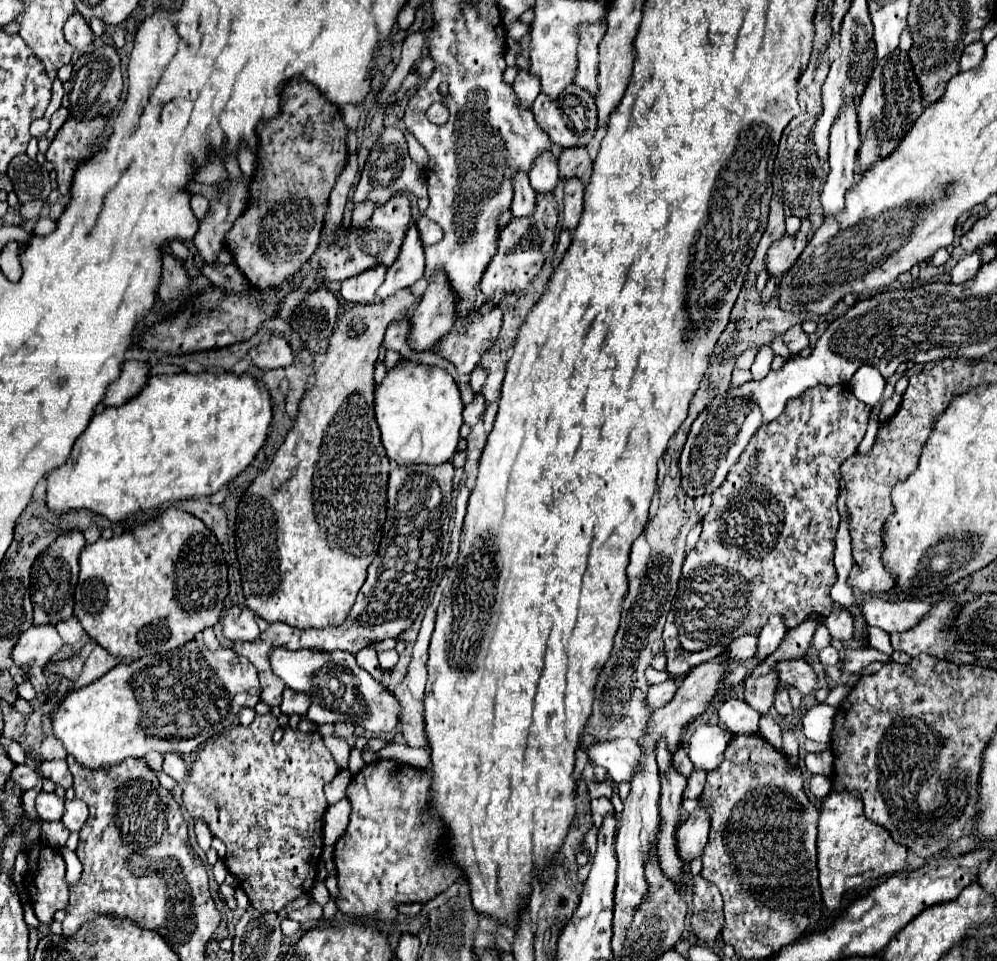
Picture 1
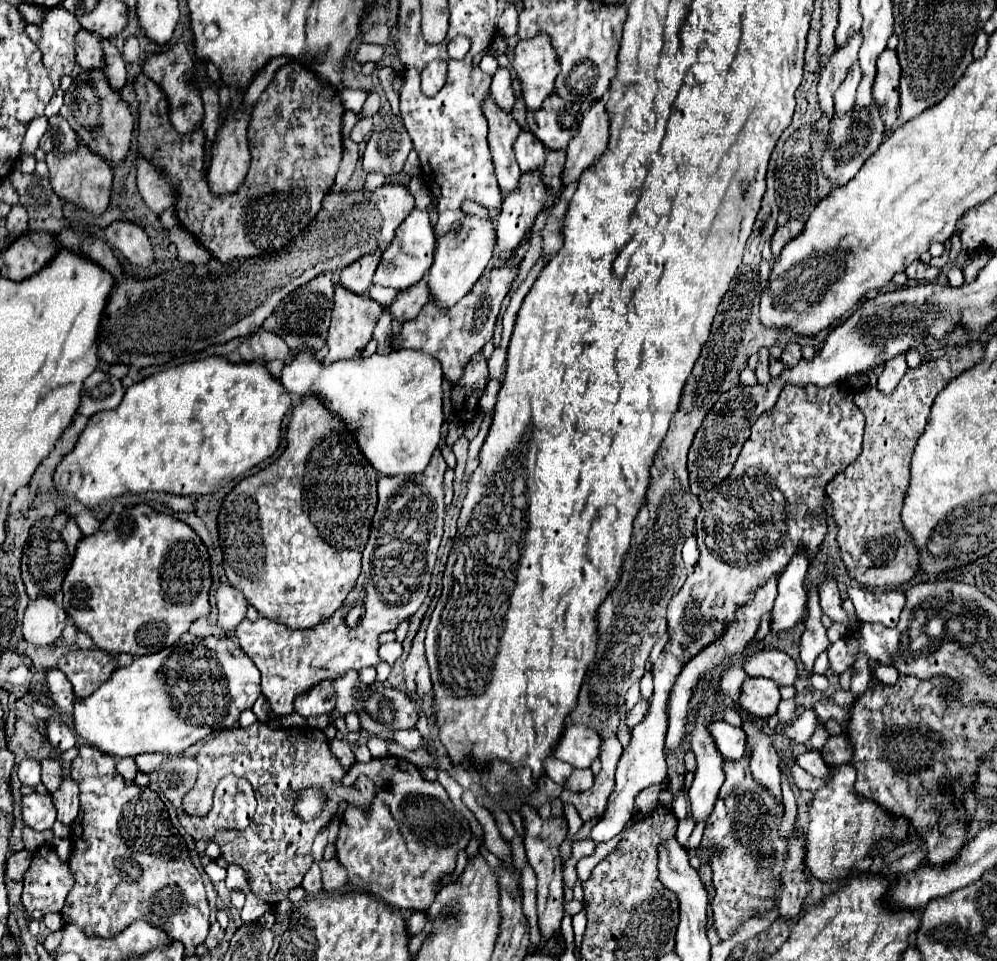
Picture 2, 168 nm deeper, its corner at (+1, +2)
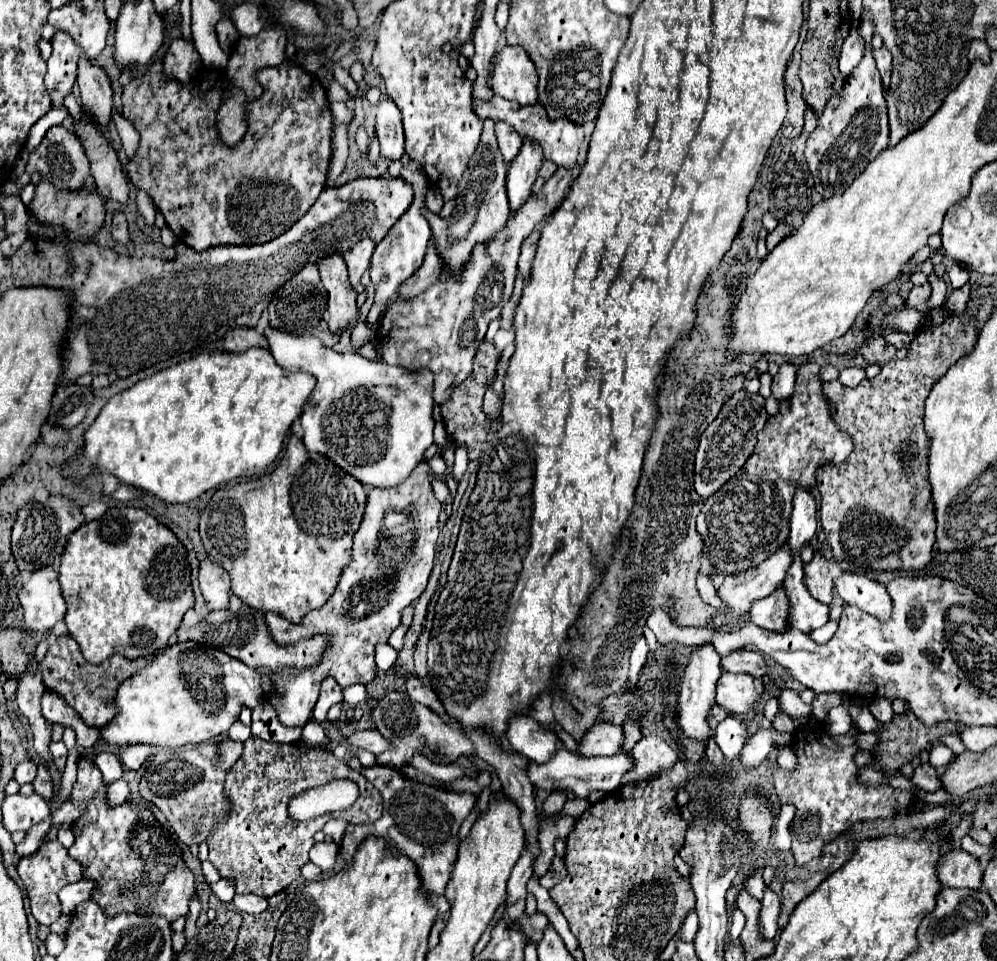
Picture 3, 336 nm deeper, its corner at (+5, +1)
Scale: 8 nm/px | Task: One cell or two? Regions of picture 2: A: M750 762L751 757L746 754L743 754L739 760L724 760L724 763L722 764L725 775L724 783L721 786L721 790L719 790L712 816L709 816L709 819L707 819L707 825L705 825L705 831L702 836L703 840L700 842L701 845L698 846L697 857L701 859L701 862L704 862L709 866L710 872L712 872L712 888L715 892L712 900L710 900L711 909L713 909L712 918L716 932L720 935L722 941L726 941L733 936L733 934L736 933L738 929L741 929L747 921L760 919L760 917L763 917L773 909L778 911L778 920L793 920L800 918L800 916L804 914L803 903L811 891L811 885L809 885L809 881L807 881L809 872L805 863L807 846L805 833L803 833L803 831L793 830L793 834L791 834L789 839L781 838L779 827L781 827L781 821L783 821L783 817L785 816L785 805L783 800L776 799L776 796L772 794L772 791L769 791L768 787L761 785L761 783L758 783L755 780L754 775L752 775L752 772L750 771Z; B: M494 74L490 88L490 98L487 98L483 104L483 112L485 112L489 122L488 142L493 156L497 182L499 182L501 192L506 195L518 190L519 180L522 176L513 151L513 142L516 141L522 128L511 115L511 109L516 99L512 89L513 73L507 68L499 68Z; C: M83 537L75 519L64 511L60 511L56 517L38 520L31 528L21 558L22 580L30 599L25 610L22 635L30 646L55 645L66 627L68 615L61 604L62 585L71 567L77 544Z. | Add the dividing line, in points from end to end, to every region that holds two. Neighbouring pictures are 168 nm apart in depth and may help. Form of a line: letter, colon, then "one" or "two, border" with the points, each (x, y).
A: one
B: two, border (489, 98), (503, 110), (510, 112)
C: two, border (60, 601), (49, 597), (40, 597), (30, 602)

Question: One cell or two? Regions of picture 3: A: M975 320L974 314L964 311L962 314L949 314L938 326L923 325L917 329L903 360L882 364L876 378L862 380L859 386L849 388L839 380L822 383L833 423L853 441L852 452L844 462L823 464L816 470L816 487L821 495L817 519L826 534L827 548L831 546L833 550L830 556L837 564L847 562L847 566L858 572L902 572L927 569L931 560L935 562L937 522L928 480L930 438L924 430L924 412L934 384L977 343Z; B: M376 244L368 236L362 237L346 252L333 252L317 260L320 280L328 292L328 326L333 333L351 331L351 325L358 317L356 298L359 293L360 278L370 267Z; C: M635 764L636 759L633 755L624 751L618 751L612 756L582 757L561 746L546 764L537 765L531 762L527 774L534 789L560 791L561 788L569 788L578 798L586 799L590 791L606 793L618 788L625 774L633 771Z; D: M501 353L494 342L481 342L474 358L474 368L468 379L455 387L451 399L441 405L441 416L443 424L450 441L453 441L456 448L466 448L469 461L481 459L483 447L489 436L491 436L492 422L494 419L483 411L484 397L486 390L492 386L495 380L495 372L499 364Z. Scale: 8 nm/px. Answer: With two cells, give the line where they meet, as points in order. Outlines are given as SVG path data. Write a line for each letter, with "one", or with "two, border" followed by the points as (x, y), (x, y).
A: one
B: two, border (343, 253), (342, 256), (347, 269), (348, 281), (358, 290)
C: one
D: one

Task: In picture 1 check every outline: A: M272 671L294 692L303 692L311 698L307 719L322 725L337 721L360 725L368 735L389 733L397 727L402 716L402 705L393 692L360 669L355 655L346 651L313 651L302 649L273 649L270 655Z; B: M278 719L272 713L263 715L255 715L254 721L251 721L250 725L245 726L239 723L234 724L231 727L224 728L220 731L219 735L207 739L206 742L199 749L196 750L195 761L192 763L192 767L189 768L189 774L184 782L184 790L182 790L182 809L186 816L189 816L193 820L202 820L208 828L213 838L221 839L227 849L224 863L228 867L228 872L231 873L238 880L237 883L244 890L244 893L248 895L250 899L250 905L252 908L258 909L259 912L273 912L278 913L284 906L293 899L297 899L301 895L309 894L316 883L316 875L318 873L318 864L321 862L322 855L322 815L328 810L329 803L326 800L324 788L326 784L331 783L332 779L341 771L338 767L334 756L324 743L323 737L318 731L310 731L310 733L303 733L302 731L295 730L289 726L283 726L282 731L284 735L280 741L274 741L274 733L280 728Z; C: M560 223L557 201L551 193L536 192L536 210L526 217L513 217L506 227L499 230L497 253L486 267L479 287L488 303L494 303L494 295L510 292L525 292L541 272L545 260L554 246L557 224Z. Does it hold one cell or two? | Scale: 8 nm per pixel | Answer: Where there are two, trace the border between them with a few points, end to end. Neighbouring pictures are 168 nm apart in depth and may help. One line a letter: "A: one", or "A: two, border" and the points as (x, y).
A: one
B: one
C: one

